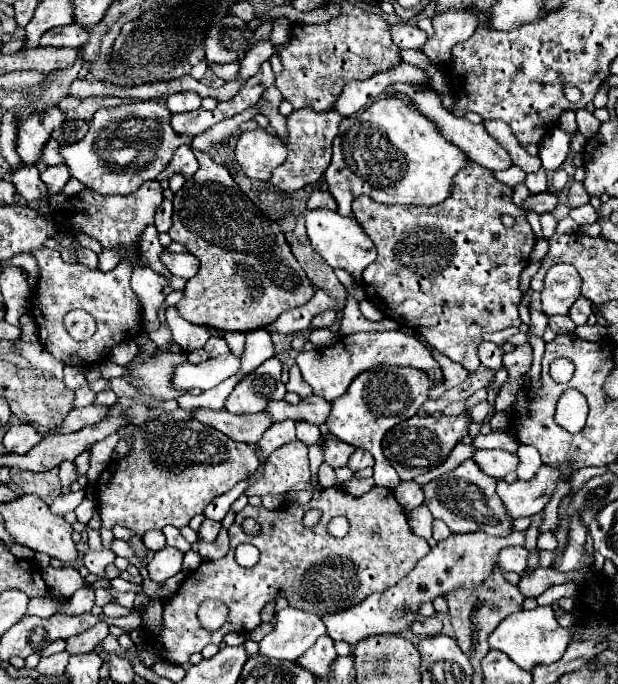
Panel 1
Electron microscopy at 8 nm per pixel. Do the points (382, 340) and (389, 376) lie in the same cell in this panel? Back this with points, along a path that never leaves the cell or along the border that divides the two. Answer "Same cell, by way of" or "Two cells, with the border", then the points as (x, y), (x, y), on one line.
Two cells, with the border (351, 385), (355, 377), (358, 377), (361, 373), (383, 365), (412, 367), (413, 369), (423, 370), (429, 376)

